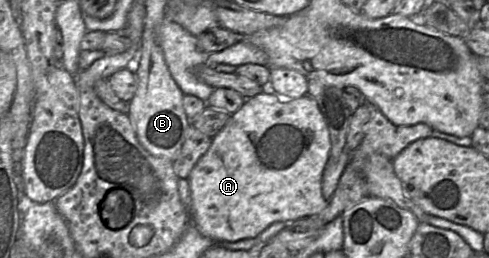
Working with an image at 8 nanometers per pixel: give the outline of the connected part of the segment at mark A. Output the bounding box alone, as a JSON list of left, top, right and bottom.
[187,89,331,242]

